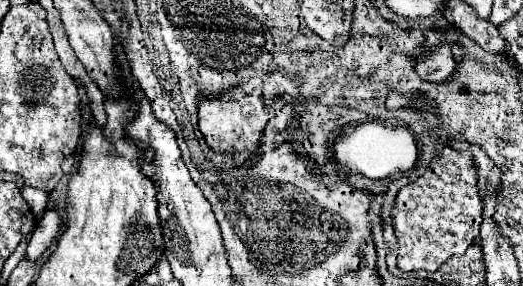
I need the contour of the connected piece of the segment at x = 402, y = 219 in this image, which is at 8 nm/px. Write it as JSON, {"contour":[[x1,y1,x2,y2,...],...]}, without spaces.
{"contour":[[445,146,439,156,429,162,429,168,413,184,397,192,391,208,393,230,399,242,397,266,401,270,437,270,447,258,461,256,479,236,481,198,477,194,477,176,473,156,461,154]]}

